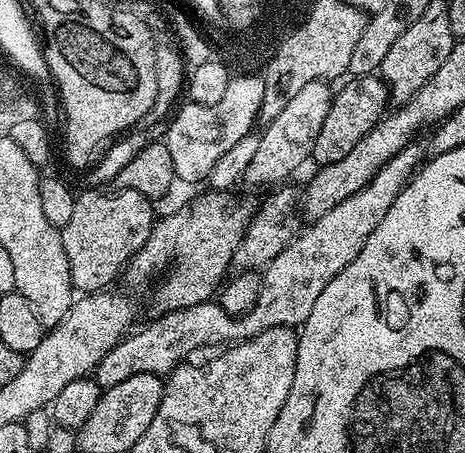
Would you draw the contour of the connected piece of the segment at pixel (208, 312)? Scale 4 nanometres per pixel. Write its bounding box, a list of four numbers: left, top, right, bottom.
[94,142,421,389]

